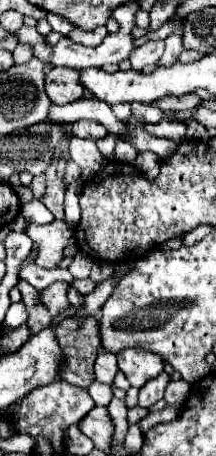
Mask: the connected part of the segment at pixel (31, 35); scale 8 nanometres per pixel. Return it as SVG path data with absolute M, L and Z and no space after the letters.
M21 27L17 31L17 37L19 37L19 43L29 43L33 47L33 41L37 41L39 33L37 33L35 27Z

